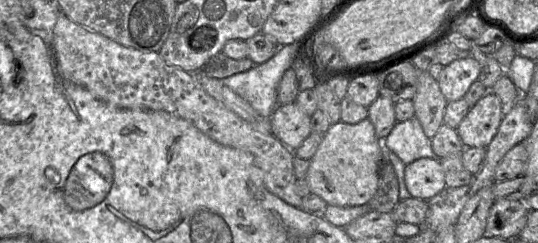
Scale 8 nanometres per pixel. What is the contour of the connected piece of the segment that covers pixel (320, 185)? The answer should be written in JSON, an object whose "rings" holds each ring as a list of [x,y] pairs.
{"rings":[[[368,118],[356,124],[339,121],[330,125],[323,135],[310,159],[305,180],[311,193],[321,197],[328,205],[346,207],[367,204],[378,187],[383,152],[384,147]]]}

